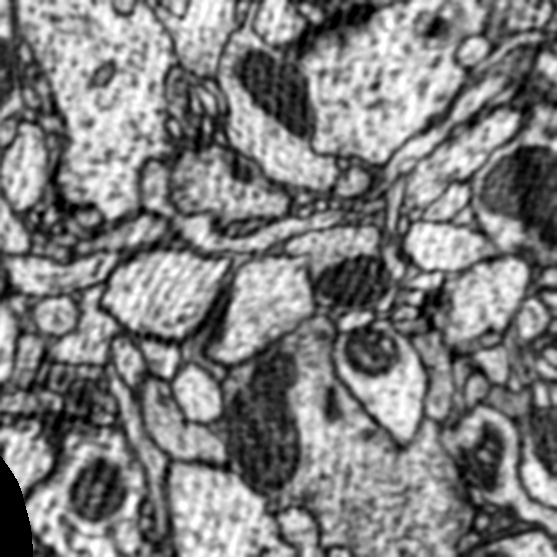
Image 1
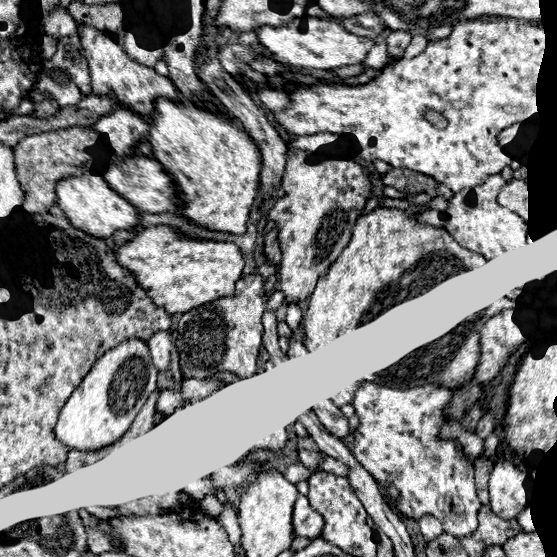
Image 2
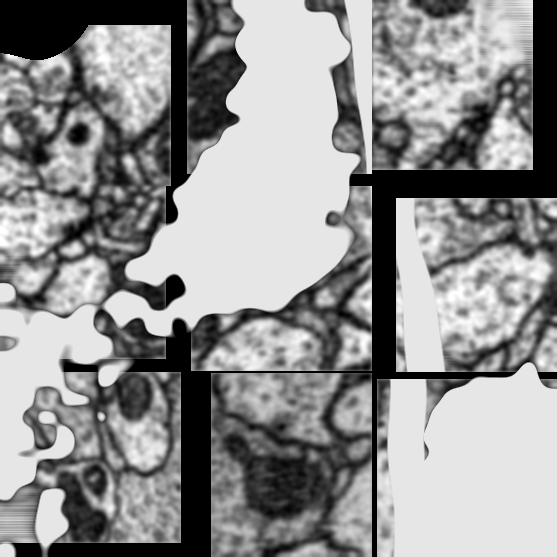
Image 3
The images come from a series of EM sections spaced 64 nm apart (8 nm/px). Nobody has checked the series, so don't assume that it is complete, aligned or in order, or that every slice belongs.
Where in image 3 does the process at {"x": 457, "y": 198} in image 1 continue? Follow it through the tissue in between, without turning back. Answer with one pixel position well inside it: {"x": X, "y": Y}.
{"x": 28, "y": 278}

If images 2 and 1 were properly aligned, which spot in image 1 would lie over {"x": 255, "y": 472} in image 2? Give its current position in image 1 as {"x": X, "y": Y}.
{"x": 393, "y": 257}

